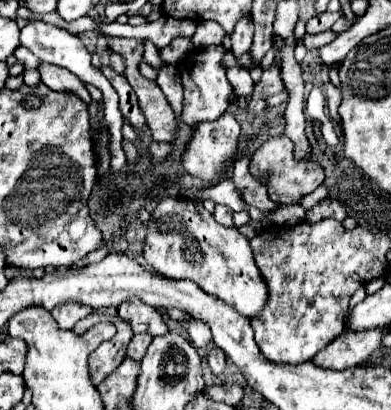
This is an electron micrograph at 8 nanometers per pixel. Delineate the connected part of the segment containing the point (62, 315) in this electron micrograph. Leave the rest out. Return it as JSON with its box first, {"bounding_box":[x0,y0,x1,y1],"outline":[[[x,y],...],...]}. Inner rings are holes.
{"bounding_box":[52,304,92,330],"outline":[[[66,304],[66,306],[58,306],[52,310],[54,320],[58,322],[60,328],[64,330],[72,330],[74,324],[82,318],[86,318],[92,310],[88,306],[78,306],[78,304]]]}

